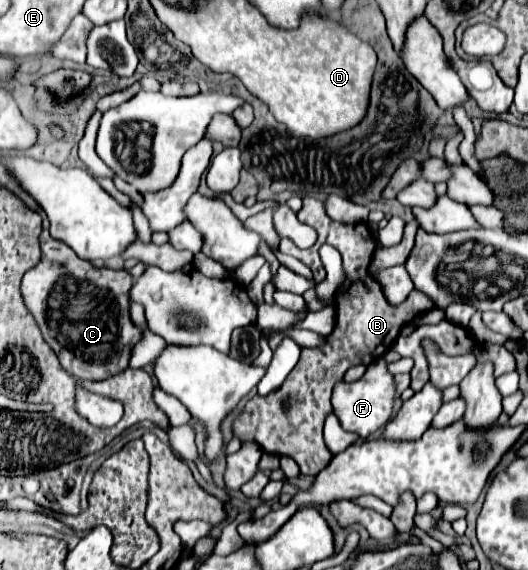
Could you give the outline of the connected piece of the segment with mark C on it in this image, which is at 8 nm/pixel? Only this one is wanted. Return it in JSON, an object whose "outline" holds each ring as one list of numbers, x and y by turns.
{"outline":[[47,229,39,235,39,245,43,261,25,273,21,295,65,371,79,381,103,381,127,369,131,347,141,339,141,329,129,319,131,275,93,267,79,259,71,247,51,239]]}

